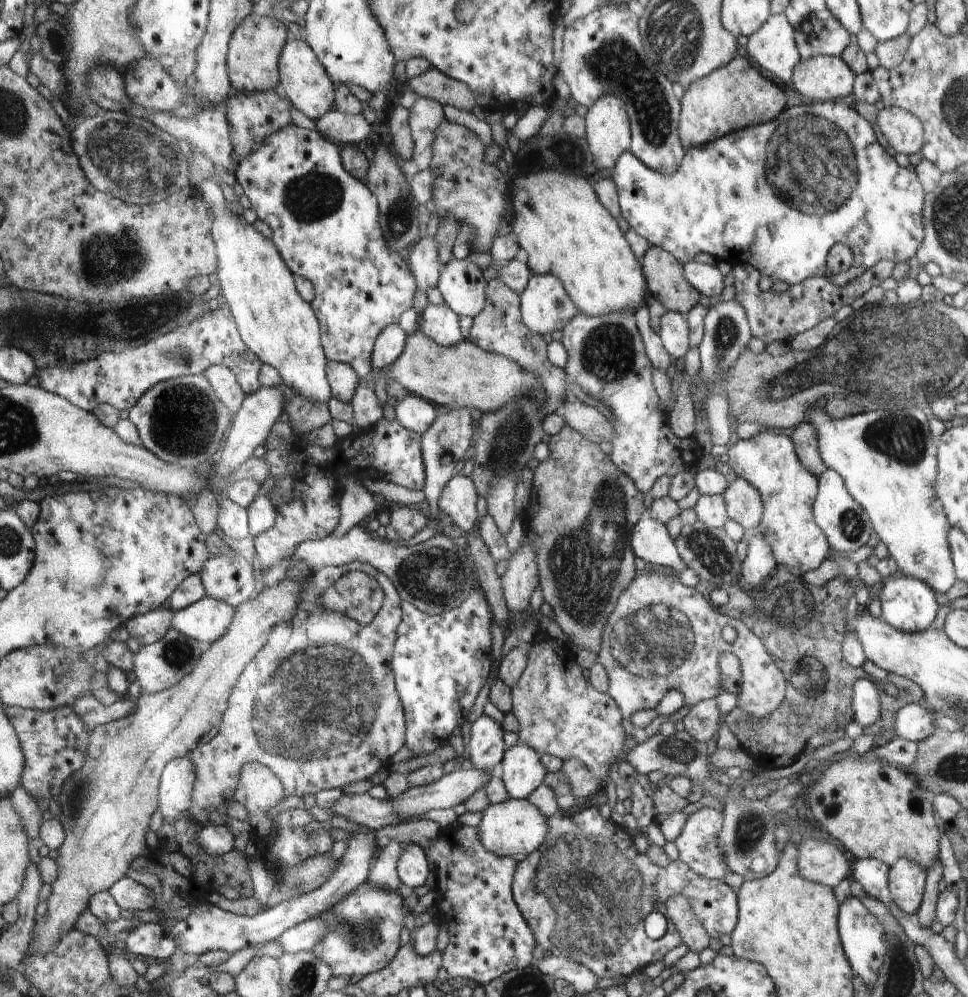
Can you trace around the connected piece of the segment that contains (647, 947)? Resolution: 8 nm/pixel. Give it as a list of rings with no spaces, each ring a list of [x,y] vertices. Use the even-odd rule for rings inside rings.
[[[597,806],[587,807],[571,816],[556,814],[548,819],[548,825],[549,832],[544,844],[517,863],[513,894],[536,935],[538,945],[555,957],[584,965],[597,978],[628,978],[649,964],[663,960],[666,952],[683,942],[665,905],[669,896],[677,894],[685,894],[691,900],[693,910],[710,938],[720,938],[722,934],[730,934],[737,928],[740,905],[736,889],[724,881],[707,879],[695,873],[680,859],[665,867],[658,866],[646,852],[641,853],[637,849],[634,838],[624,831],[624,827],[611,818],[602,817]],[[653,911],[661,912],[668,919],[667,931],[659,939],[651,939],[644,932],[644,918]]]

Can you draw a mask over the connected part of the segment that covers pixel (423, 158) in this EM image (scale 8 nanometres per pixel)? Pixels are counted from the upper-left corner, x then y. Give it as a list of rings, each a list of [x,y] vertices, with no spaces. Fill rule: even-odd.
[[[419,97],[409,108],[408,122],[414,139],[412,160],[416,162],[420,171],[431,166],[437,130],[446,120],[442,107],[435,100]]]

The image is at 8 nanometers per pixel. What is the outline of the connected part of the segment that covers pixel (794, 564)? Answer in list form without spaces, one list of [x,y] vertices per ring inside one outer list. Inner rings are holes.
[[[762,429],[758,435],[744,440],[742,437],[728,448],[724,460],[738,477],[752,483],[764,499],[765,512],[762,530],[776,554],[777,564],[802,574],[817,569],[828,556],[830,545],[813,517],[813,504],[818,480],[794,454],[792,439]]]

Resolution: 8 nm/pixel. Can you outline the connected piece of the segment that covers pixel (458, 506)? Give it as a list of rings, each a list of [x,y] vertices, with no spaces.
[[[454,475],[445,486],[437,502],[441,510],[446,512],[463,532],[477,533],[480,518],[476,509],[480,496],[470,477]]]

